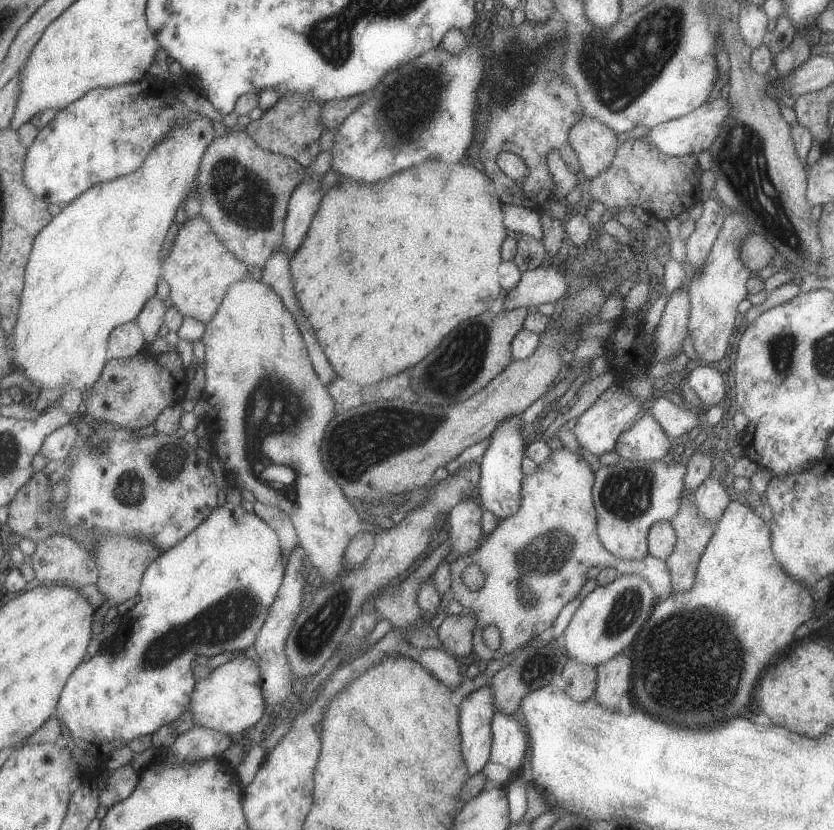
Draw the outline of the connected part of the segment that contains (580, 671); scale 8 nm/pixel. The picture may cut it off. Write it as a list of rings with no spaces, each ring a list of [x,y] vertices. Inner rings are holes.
[[[570,659],[562,674],[552,684],[567,692],[575,701],[583,703],[595,696],[597,689],[597,667]]]

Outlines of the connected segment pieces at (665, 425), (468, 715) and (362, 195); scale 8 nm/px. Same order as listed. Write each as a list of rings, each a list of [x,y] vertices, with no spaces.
[[[664,389],[648,404],[647,410],[658,421],[670,440],[701,427],[694,408],[683,409],[664,396]]]
[[[486,683],[462,700],[459,705],[461,749],[469,776],[484,768],[491,754],[491,724],[497,708],[493,686]]]
[[[424,160],[420,166],[406,168],[386,180],[373,183],[342,177],[335,186],[325,192],[300,248],[291,256],[290,264],[297,301],[338,377],[366,386],[396,376],[402,370],[412,368],[426,354],[430,354],[455,326],[496,308],[503,288],[499,275],[499,266],[503,261],[501,246],[508,236],[506,227],[502,224],[502,205],[494,182],[479,166],[476,168],[476,164],[454,164],[436,170],[432,168],[432,160]]]

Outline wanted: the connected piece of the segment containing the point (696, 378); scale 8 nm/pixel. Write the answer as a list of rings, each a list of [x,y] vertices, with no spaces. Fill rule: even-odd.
[[[698,363],[690,368],[688,376],[690,388],[701,402],[708,406],[722,404],[724,400],[724,378],[717,365]]]

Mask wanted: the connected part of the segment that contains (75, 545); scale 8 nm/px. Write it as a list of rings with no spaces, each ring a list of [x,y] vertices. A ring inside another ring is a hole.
[[[55,535],[38,541],[35,552],[31,556],[31,565],[35,570],[35,578],[43,585],[58,582],[82,590],[88,584],[97,582],[98,570],[93,556],[93,548],[88,549],[73,538]]]

